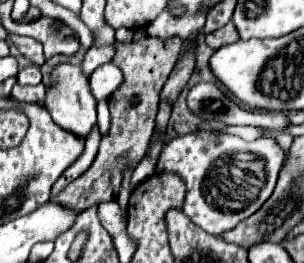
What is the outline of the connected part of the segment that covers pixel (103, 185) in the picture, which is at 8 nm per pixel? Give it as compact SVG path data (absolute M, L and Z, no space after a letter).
M146 37L140 43L116 43L114 65L118 65L120 71L124 73L124 83L108 99L110 117L112 117L110 133L100 141L100 149L92 167L84 175L80 175L76 181L66 185L56 197L52 197L54 203L68 207L72 211L84 211L90 205L112 201L118 195L122 169L126 167L126 163L140 161L146 157L148 143L156 127L160 91L176 65L180 47L182 47L182 39L176 39L176 37L174 37L174 47L172 47L172 41L150 39L150 37Z

